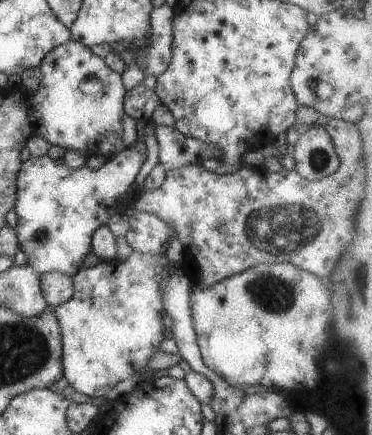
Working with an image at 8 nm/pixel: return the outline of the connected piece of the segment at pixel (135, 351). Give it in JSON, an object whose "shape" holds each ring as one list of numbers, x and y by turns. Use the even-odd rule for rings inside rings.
{"shape":[[132,251,123,260,115,258,110,263,99,262,89,267,80,267,72,277,72,295,54,309,61,336,61,364,64,378,76,392,88,398,102,398,118,382,136,374,136,368,144,368,151,356,158,352,162,336,162,270,176,270,162,254,138,254]]}

